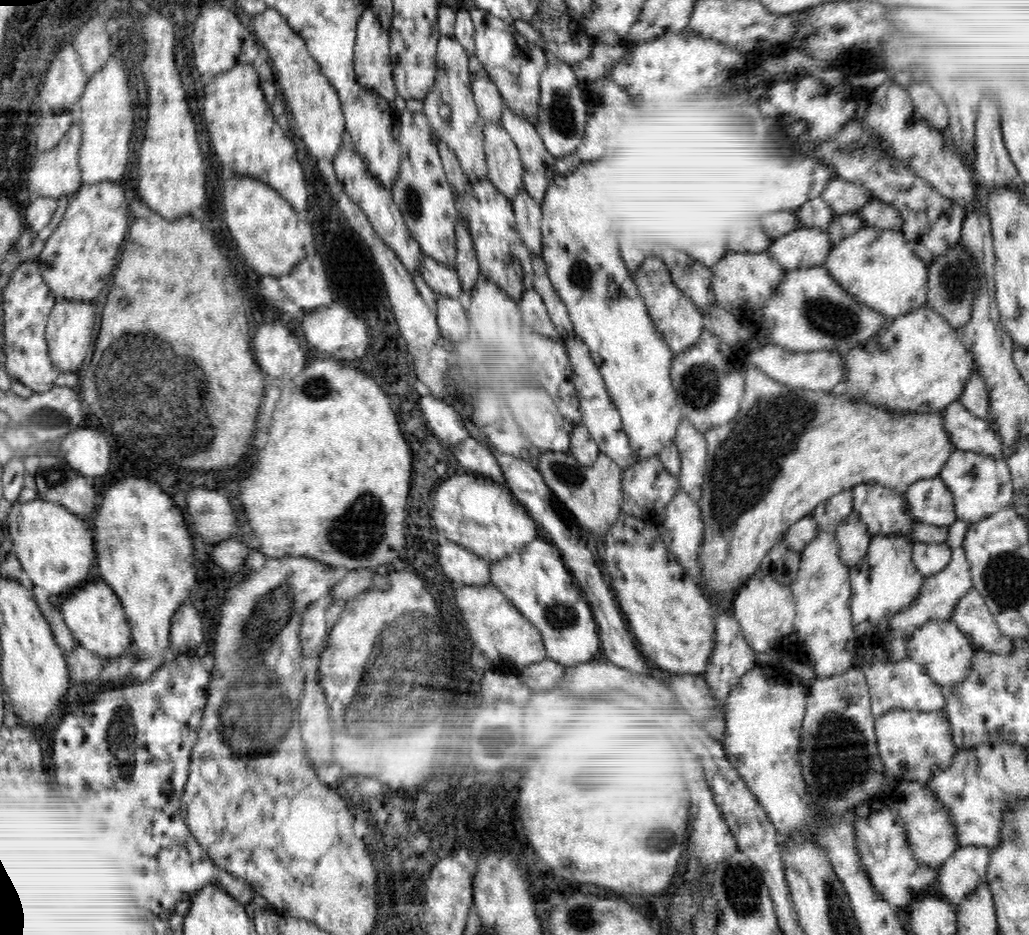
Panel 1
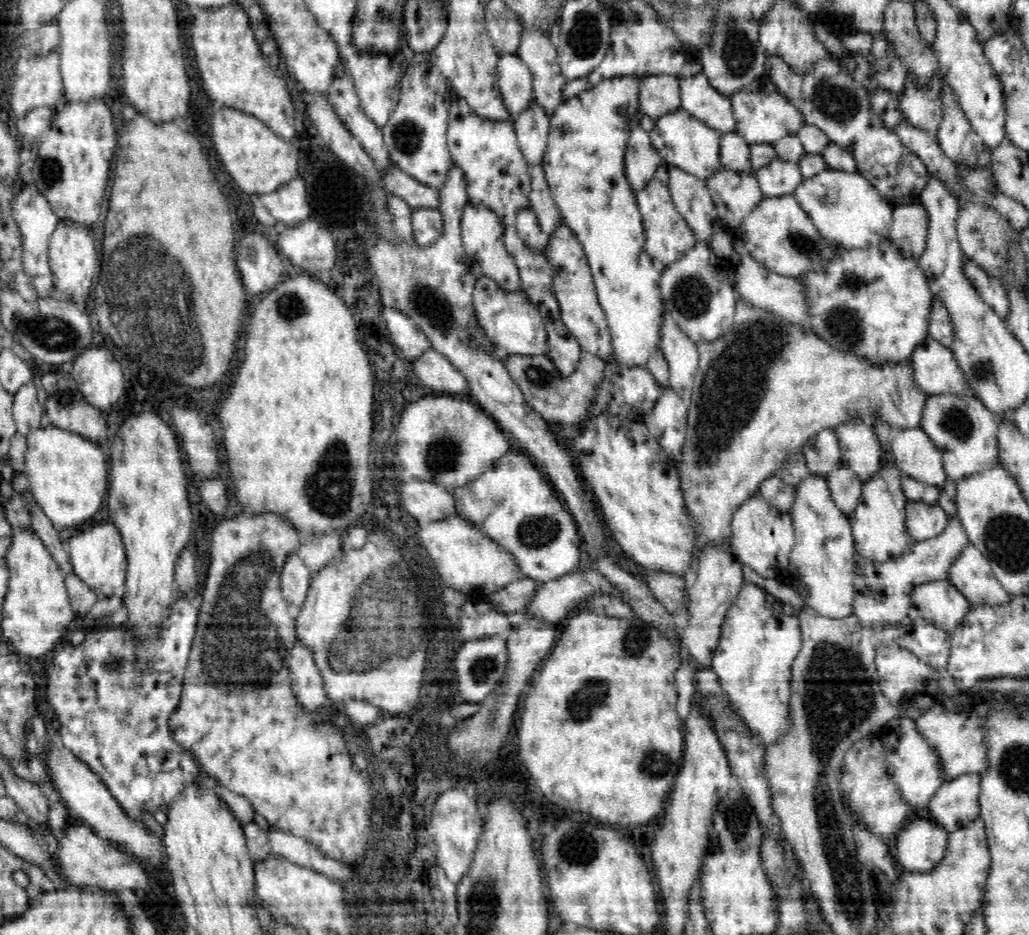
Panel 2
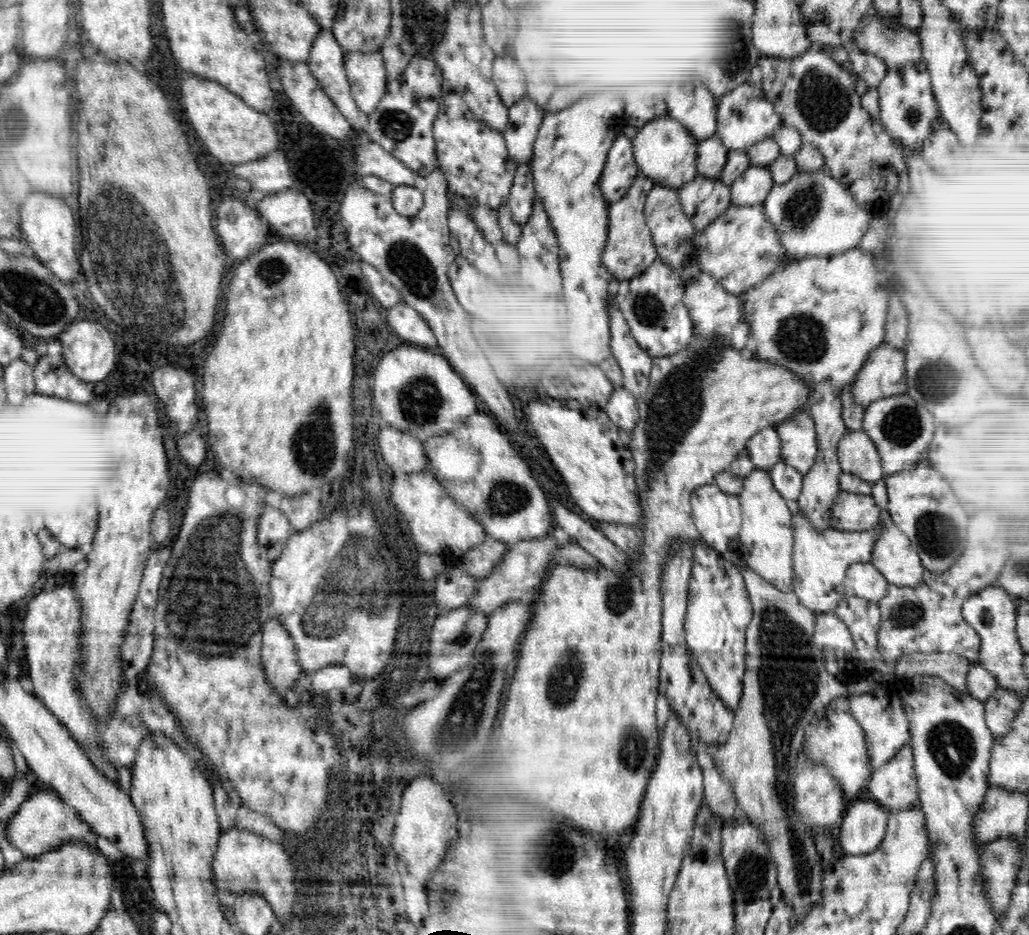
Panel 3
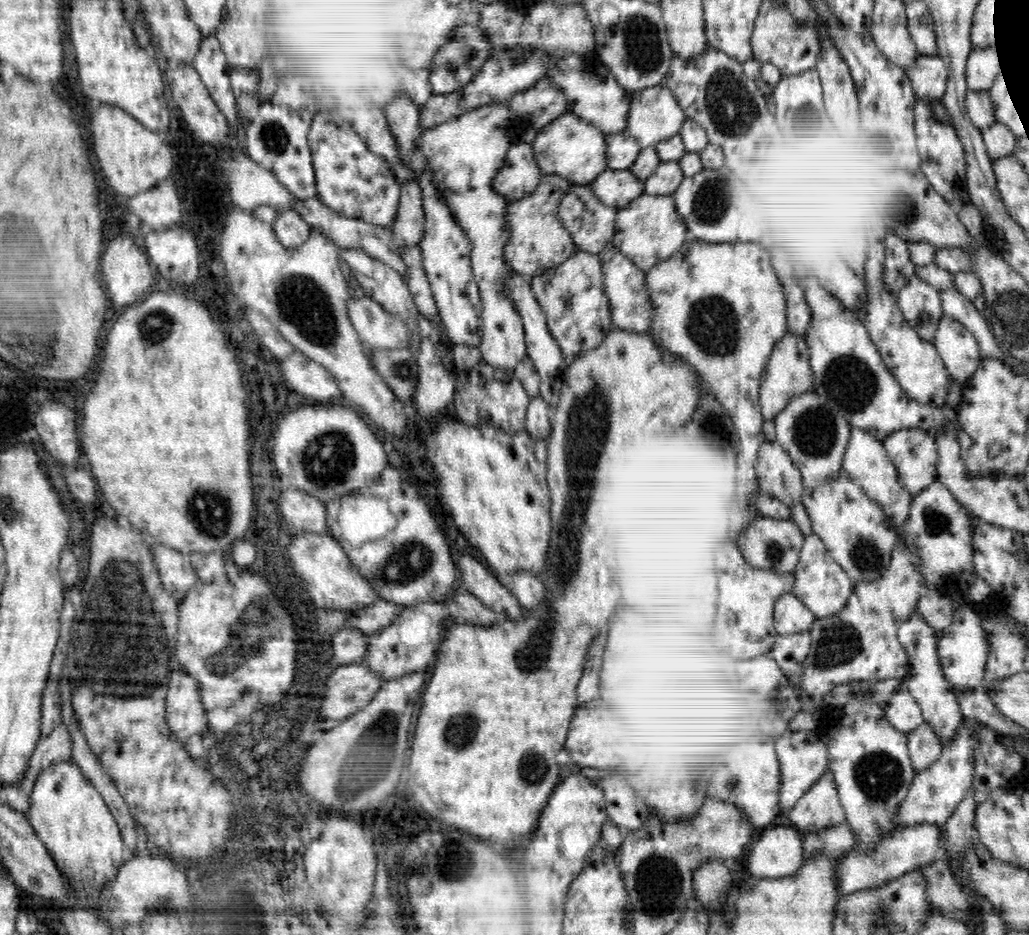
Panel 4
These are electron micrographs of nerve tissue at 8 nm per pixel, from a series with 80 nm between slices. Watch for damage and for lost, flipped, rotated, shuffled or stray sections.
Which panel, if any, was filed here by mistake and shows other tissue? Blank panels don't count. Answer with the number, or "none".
none

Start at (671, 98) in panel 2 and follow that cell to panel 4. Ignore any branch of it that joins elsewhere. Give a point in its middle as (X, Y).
(541, 105)

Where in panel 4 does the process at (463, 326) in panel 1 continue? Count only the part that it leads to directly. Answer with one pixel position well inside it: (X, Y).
(292, 231)

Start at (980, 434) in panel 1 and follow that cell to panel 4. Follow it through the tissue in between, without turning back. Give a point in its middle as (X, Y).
(787, 375)

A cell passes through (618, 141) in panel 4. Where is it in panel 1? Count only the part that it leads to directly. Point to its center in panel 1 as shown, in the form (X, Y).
(745, 235)

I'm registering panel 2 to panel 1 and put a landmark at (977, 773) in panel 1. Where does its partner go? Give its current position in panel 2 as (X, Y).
(974, 708)

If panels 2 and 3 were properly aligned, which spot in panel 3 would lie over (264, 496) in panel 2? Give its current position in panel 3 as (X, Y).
(249, 446)

